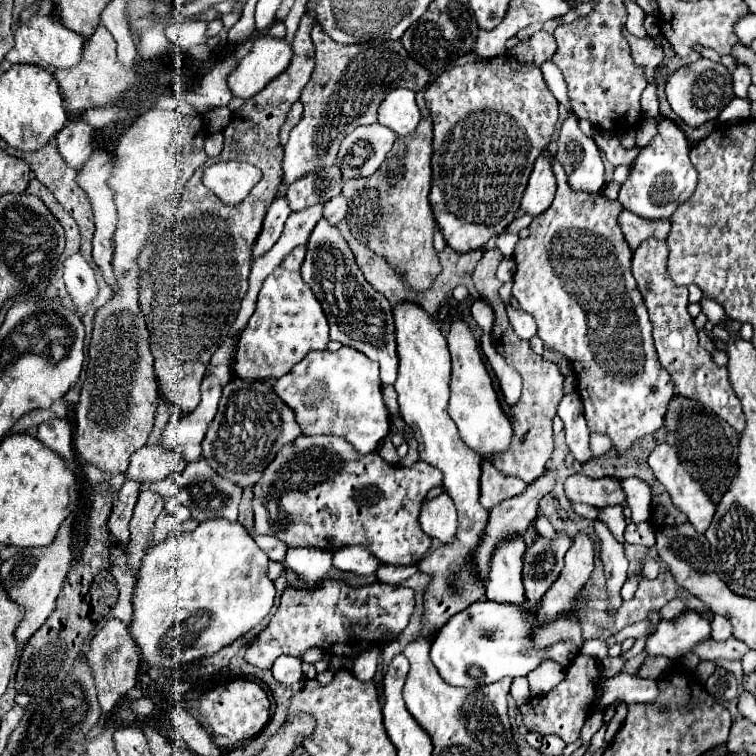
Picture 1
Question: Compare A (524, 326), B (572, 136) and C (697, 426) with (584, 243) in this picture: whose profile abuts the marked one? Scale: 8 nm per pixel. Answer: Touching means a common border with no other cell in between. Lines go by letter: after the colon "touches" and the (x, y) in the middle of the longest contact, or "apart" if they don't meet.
A: touches (531, 316)
B: touches (569, 183)
C: touches (665, 414)

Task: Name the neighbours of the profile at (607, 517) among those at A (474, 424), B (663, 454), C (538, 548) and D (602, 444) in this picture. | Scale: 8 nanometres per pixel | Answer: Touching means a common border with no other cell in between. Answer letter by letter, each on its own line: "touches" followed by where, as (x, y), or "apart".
A: apart
B: apart
C: apart
D: apart

